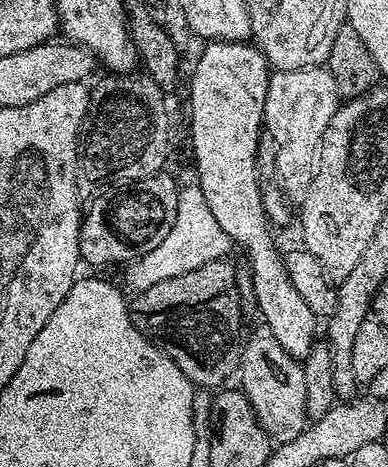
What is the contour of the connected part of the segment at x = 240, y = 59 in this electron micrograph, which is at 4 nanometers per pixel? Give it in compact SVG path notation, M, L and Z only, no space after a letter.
M214 40L206 43L201 55L196 57L193 77L189 80L189 136L193 139L193 160L197 163L195 183L203 190L211 214L228 234L230 241L245 251L244 259L253 275L253 289L257 295L257 312L262 316L264 327L275 334L279 346L287 350L291 359L304 362L311 354L311 346L318 343L317 324L319 318L303 302L299 290L289 280L282 253L277 253L269 219L265 217L261 191L257 181L257 137L262 135L265 118L265 99L271 69L261 49L253 42L230 42Z

